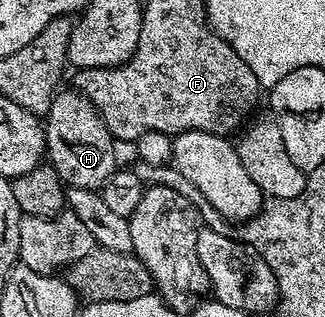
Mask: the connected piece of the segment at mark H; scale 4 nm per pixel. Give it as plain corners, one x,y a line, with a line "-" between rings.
58,89
51,100
51,108
43,115
45,153
48,165
55,168
66,187
97,190
118,169
117,146
113,133
103,124
101,113
78,90

